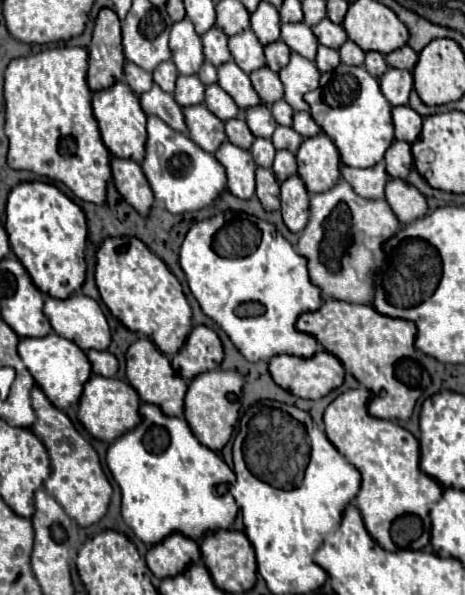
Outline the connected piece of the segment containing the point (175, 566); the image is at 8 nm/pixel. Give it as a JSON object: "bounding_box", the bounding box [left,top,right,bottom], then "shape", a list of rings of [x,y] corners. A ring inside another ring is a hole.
{"bounding_box":[146,535,200,579],"shape":[[[168,535],[162,543],[152,545],[146,553],[146,565],[156,579],[174,577],[182,573],[190,563],[200,559],[200,547],[196,541],[184,535]]]}

